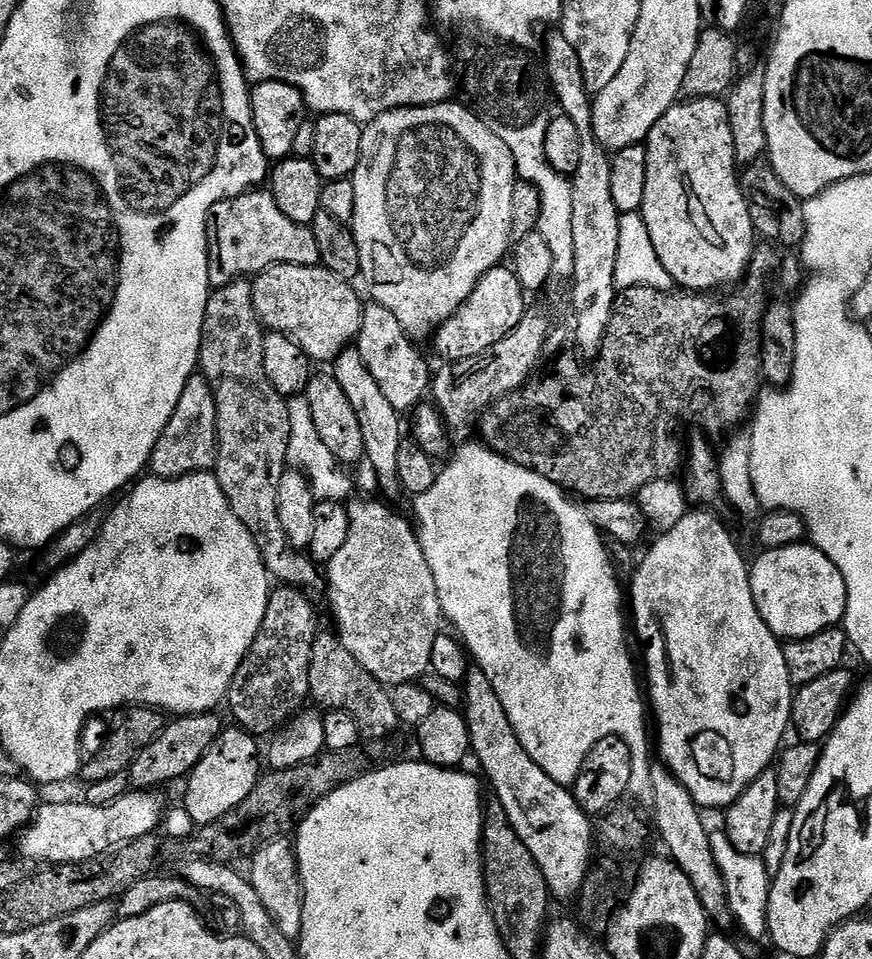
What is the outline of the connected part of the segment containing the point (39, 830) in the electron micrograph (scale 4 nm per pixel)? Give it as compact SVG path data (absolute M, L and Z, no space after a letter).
M130 790L107 806L90 806L83 802L41 803L27 827L19 833L20 852L36 866L86 862L86 858L94 858L94 854L130 842L130 838L153 835L165 819L166 805L160 795L156 790Z

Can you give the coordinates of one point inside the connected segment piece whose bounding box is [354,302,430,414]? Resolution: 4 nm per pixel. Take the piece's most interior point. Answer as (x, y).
(399, 368)

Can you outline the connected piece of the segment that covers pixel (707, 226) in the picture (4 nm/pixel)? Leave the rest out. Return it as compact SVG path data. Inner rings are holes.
M720 98L685 99L683 102L675 103L666 114L662 114L662 118L658 118L656 125L648 132L646 141L646 198L640 207L640 212L646 222L646 230L650 230L650 242L654 242L654 254L658 254L658 262L662 262L662 266L666 266L666 274L670 274L673 285L689 292L710 292L735 286L744 279L748 271L748 263L752 261L752 254L758 247L758 233L756 227L752 225L748 206L748 197L744 195L742 176L736 163L734 134L730 134L727 103Z

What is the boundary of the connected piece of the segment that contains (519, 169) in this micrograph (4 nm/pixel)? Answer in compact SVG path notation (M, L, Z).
M544 121L519 132L507 132L504 142L510 146L514 166L519 179L530 182L536 187L540 196L540 227L538 231L550 246L554 258L553 277L571 277L575 270L574 237L573 237L573 199L571 197L572 181L569 177L558 174L550 162L546 162L546 130Z

